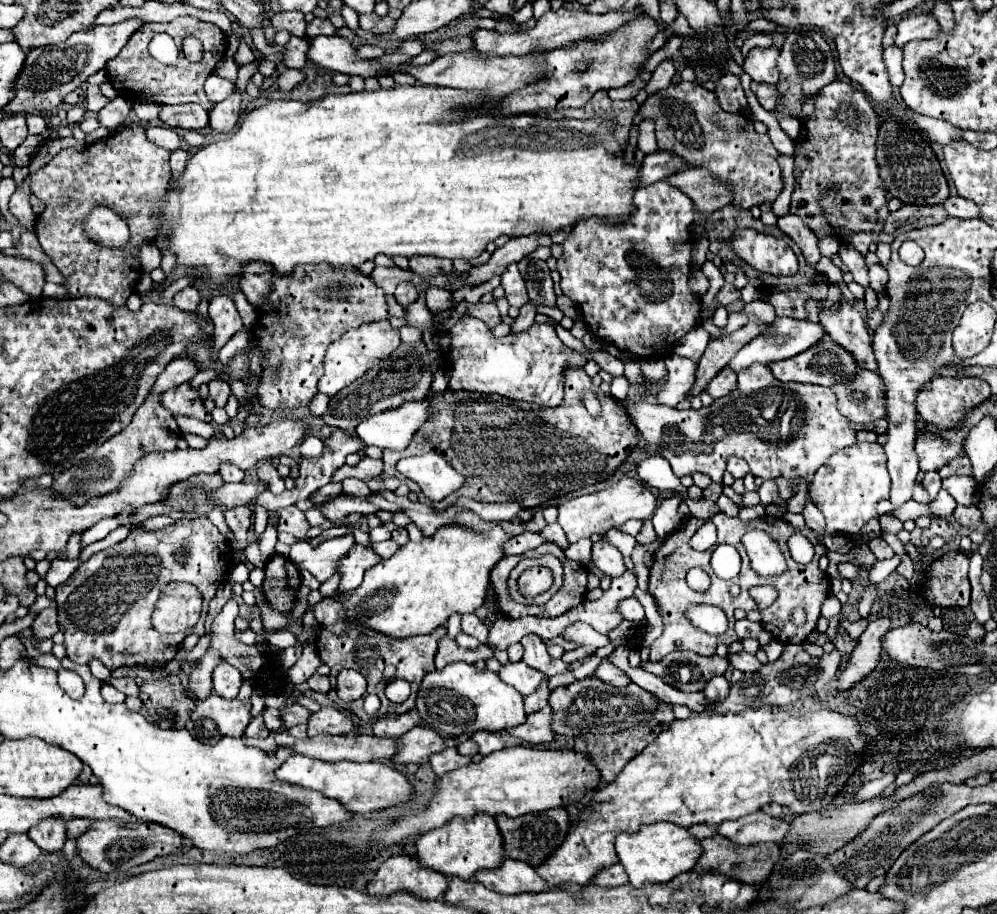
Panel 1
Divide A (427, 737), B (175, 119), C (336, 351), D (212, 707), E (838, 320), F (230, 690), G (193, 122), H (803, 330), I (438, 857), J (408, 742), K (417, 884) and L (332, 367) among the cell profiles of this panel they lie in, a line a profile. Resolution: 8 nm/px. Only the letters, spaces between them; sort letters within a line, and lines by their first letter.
A J
B G
C L
D
E
F
H
I
K

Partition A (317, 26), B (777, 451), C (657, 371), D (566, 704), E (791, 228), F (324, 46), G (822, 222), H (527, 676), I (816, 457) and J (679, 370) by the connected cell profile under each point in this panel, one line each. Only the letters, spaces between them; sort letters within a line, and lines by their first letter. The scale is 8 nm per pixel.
A
B I
C
D
E
F
G
H
J

